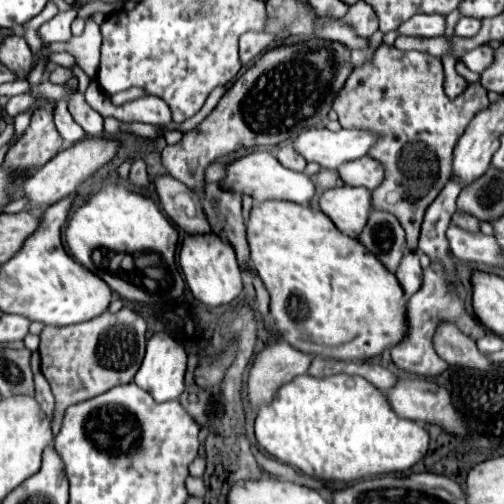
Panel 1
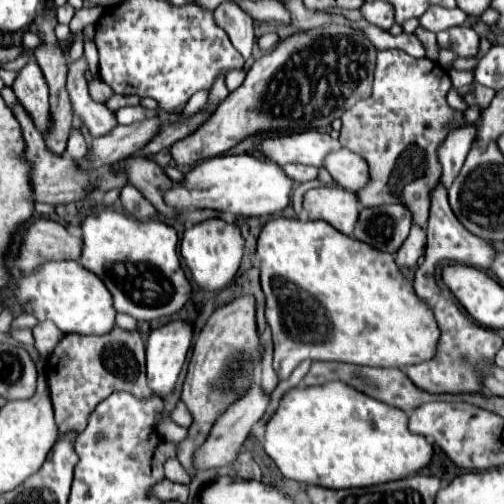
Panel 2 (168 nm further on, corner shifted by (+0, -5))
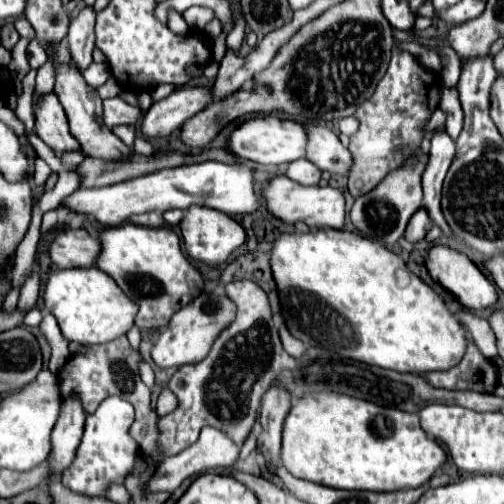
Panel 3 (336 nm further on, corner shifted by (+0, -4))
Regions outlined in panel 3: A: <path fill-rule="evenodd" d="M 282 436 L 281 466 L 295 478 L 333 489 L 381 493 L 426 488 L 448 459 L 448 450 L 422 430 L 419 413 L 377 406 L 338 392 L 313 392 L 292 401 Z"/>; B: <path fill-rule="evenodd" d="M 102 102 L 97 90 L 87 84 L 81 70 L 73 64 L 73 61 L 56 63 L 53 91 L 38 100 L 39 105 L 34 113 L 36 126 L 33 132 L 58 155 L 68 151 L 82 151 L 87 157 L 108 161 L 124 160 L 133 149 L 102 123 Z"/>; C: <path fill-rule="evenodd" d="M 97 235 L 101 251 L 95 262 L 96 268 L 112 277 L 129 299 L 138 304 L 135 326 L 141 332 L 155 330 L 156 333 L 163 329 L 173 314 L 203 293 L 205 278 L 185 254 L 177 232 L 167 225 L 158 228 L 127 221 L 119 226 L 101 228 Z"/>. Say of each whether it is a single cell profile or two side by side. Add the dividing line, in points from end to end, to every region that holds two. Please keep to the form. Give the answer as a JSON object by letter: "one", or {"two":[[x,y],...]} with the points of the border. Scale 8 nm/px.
{"A":"one","B":{"two":[[53,90],[68,120],[69,131],[79,143],[81,150]]},"C":"one"}

